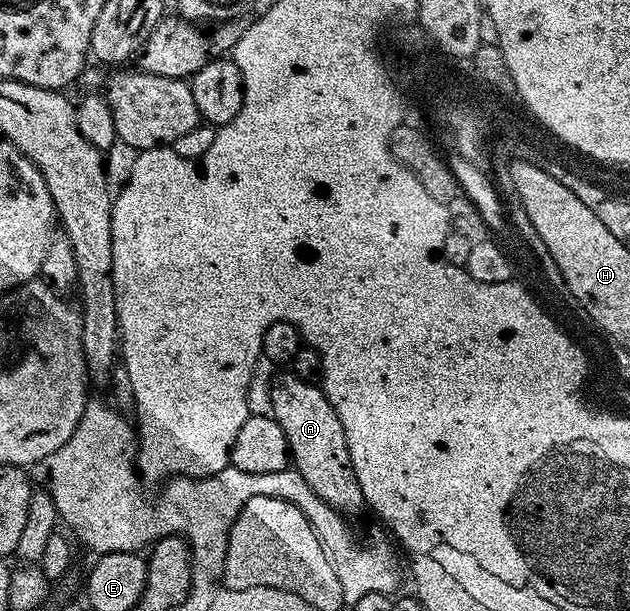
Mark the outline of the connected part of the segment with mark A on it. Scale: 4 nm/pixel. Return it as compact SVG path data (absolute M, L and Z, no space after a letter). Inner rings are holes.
M292 370L278 372L281 373L269 384L269 404L273 407L273 420L287 438L292 467L303 474L303 482L307 482L319 498L327 501L342 516L354 518L366 503L359 478L355 478L351 466L351 454L339 416L316 383L299 378Z

